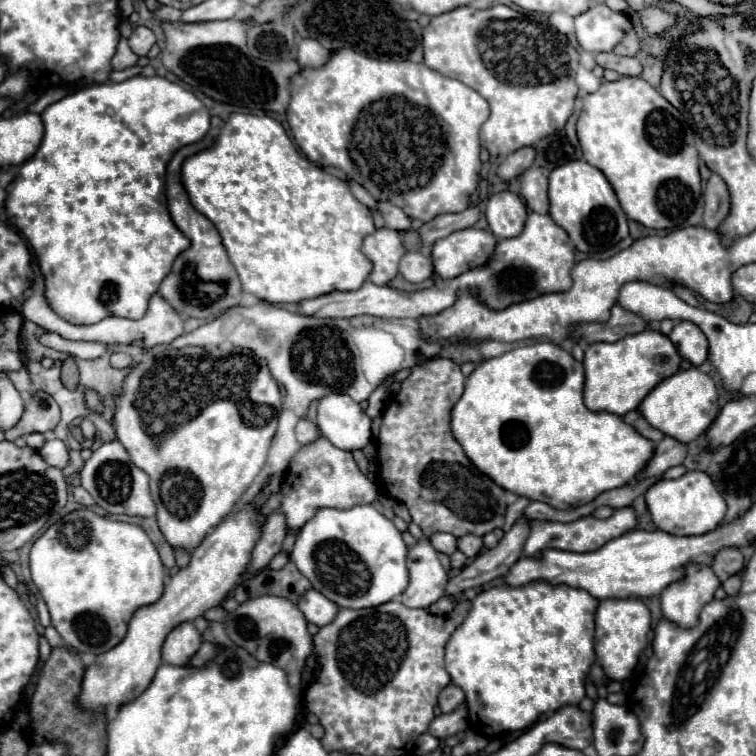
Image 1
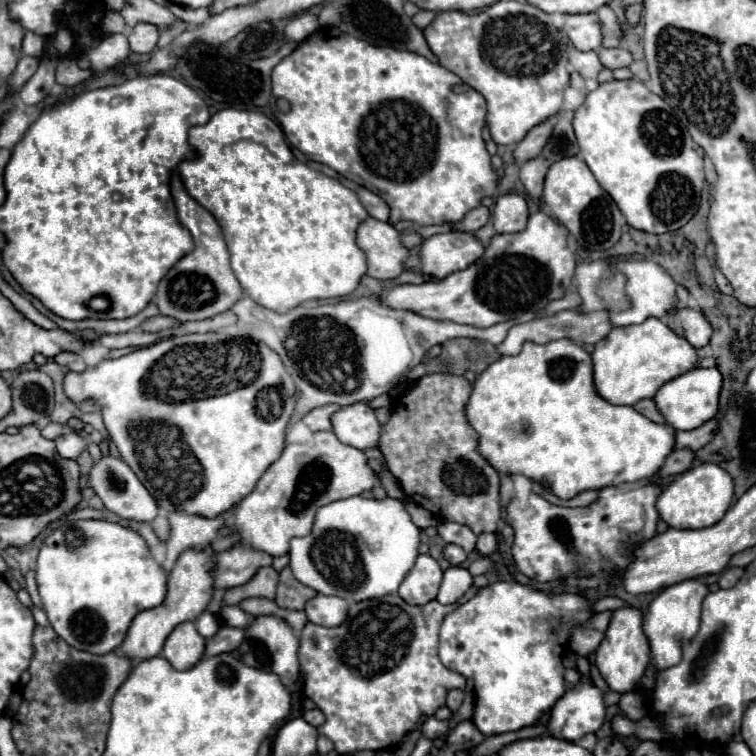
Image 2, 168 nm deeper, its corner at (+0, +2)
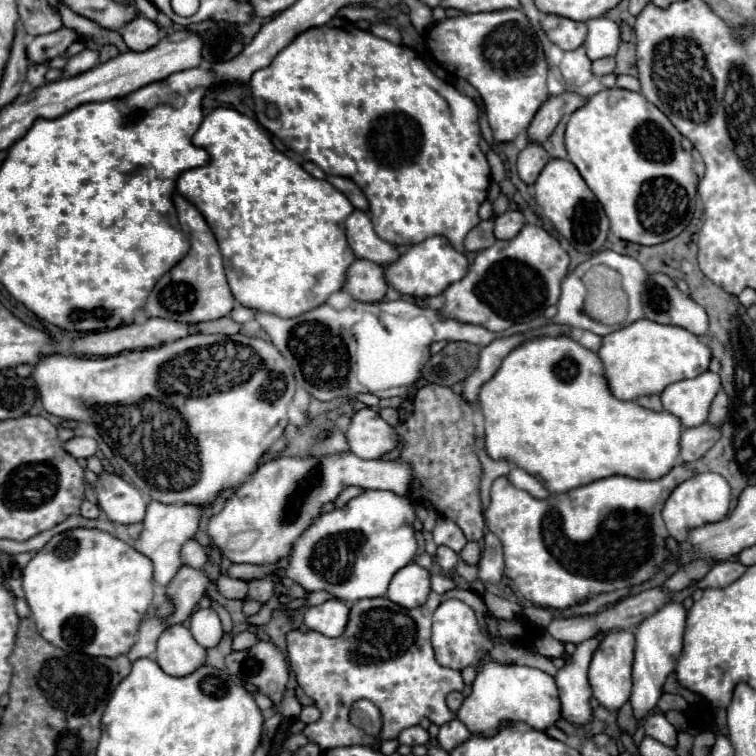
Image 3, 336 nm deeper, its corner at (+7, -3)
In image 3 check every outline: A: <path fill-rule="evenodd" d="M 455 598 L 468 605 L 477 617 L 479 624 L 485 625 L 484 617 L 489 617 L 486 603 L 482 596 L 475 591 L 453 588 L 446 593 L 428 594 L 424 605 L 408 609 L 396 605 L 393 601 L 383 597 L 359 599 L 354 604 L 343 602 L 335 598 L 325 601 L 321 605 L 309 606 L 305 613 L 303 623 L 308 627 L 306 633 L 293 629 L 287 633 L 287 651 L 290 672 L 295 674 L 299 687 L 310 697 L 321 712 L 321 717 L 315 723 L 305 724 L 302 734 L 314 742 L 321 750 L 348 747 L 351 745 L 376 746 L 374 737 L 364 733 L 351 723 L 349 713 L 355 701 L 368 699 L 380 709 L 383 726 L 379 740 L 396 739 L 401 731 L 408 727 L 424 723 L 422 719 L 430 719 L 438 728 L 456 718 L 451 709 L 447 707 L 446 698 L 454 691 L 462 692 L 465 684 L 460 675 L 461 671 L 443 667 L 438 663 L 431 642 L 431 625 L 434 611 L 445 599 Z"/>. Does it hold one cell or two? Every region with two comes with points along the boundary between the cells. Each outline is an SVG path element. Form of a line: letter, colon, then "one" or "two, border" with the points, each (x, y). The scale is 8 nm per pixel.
A: two, border (350, 605), (346, 626), (338, 636), (331, 637), (317, 630), (309, 630)

